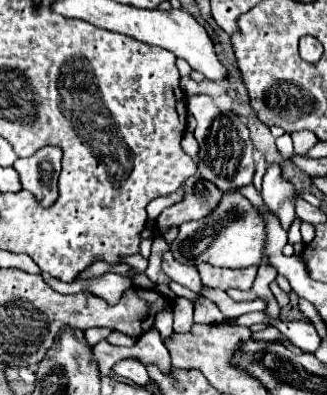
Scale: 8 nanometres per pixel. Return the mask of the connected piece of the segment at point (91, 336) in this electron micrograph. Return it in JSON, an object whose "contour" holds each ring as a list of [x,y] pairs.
{"contour":[[[89,328],[89,330],[85,330],[85,340],[89,346],[95,346],[103,338],[107,338],[109,334],[111,334],[111,330],[107,330],[107,328]]]}

